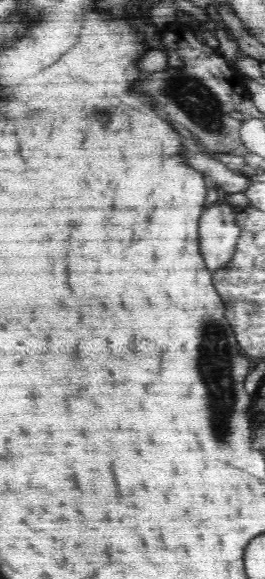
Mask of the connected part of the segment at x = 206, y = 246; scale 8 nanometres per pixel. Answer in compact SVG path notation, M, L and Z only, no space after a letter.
M218 202L199 219L200 252L210 272L228 270L241 233L236 222L237 209Z

